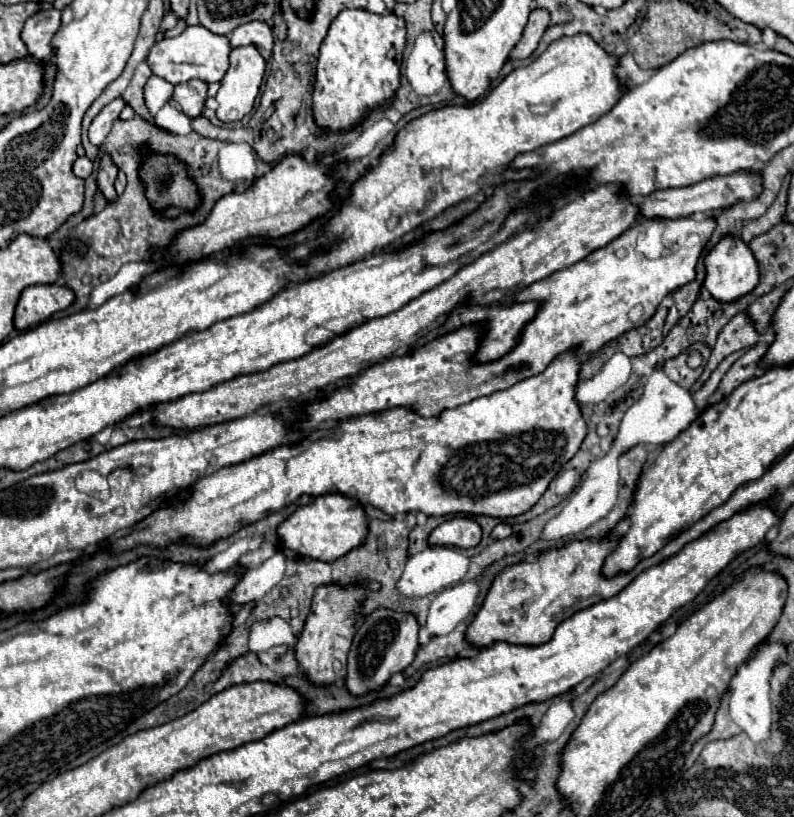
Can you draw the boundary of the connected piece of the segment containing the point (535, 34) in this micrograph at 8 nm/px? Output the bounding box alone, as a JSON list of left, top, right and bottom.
[510,9,550,59]

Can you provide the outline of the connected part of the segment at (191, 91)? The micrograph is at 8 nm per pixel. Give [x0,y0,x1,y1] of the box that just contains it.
[174,79,208,117]

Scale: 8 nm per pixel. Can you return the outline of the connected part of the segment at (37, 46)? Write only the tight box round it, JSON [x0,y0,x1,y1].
[22,9,60,61]

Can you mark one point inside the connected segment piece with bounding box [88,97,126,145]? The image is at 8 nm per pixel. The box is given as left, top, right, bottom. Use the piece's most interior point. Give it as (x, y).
(100, 127)

